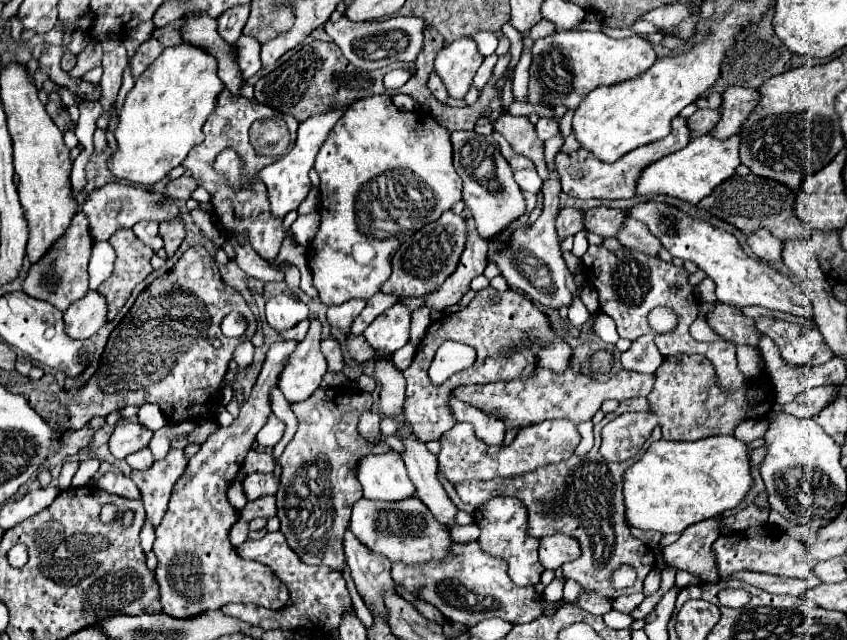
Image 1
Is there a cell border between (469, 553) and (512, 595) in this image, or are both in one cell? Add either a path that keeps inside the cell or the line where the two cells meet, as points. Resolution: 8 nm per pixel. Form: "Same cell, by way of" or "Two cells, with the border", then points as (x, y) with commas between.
Same cell, by way of (470, 576)

